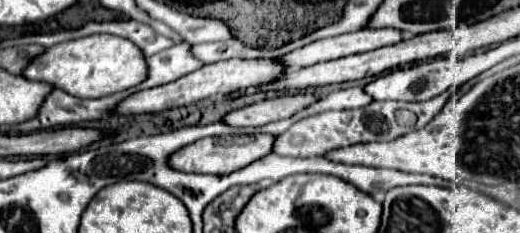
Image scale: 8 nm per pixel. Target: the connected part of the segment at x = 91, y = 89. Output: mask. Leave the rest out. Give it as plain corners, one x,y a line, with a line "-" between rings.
89,35
47,47
25,67
21,75
27,79
45,81
55,89
63,89
79,99
97,99
99,95
111,95
141,83
145,71
147,65
143,63
143,53
129,39
113,35

